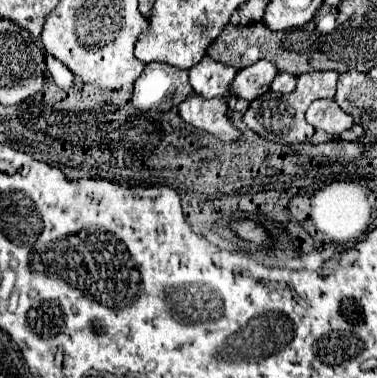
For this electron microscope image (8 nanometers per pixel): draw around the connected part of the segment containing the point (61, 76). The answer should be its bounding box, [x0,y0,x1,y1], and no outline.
[47,54,73,88]

